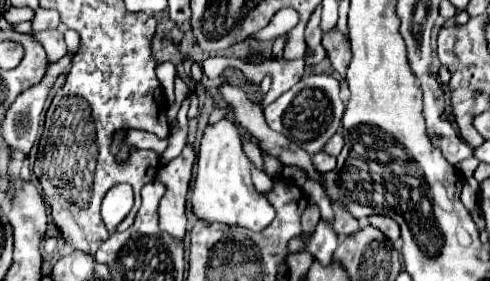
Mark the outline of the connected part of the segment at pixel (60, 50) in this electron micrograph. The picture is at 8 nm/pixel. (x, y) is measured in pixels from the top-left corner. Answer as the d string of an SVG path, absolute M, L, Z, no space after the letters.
M47 30L45 34L33 34L33 36L43 44L49 62L59 62L63 56L67 56L69 50L59 30Z

